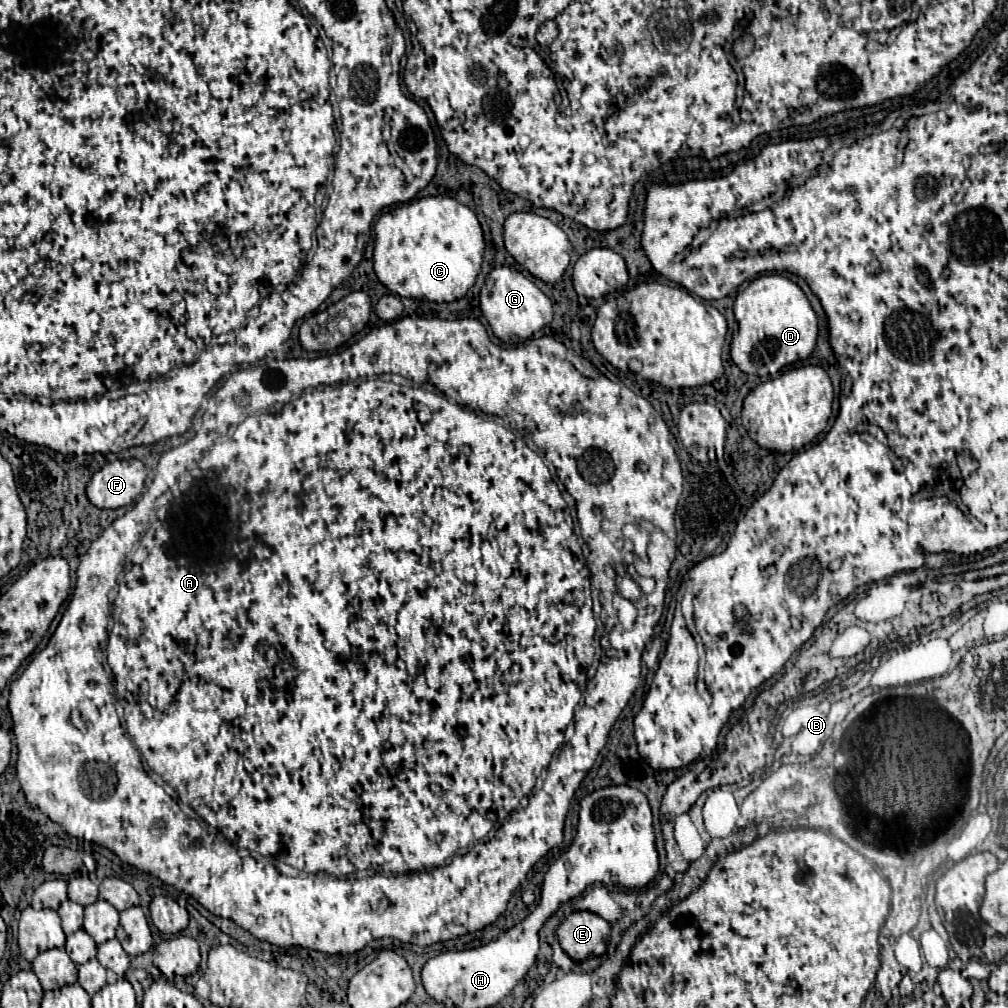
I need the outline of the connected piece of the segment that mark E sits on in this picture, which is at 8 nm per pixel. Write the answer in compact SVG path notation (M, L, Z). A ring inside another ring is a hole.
M574 912L560 924L556 934L564 952L572 960L582 962L606 952L610 924L594 912Z

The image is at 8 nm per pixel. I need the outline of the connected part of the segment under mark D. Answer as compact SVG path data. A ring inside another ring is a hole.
M780 274L758 276L746 290L738 292L734 316L738 322L738 336L732 340L730 356L746 374L774 378L784 366L806 360L814 352L818 318L800 286Z

